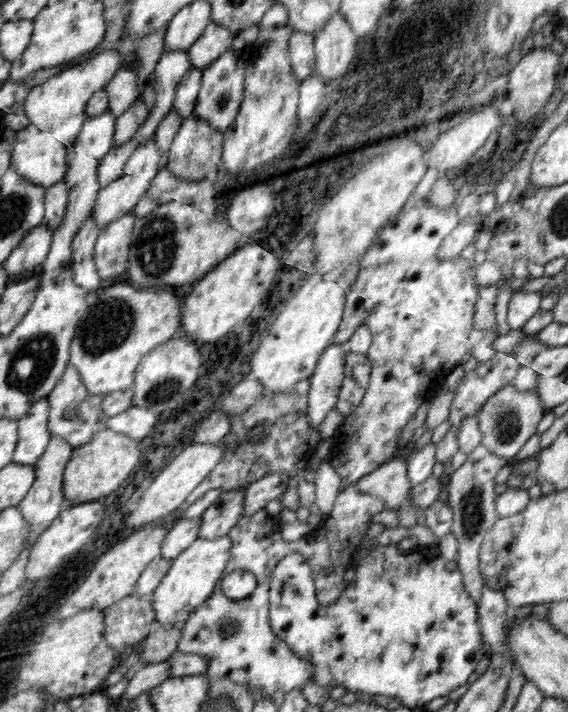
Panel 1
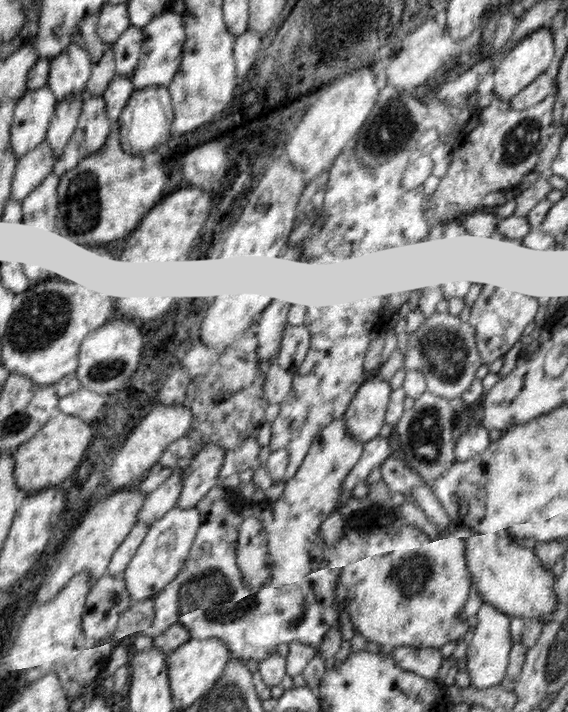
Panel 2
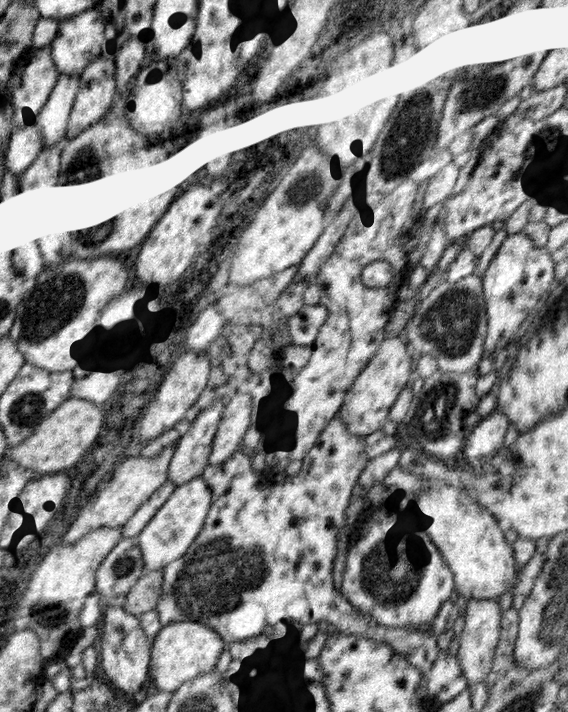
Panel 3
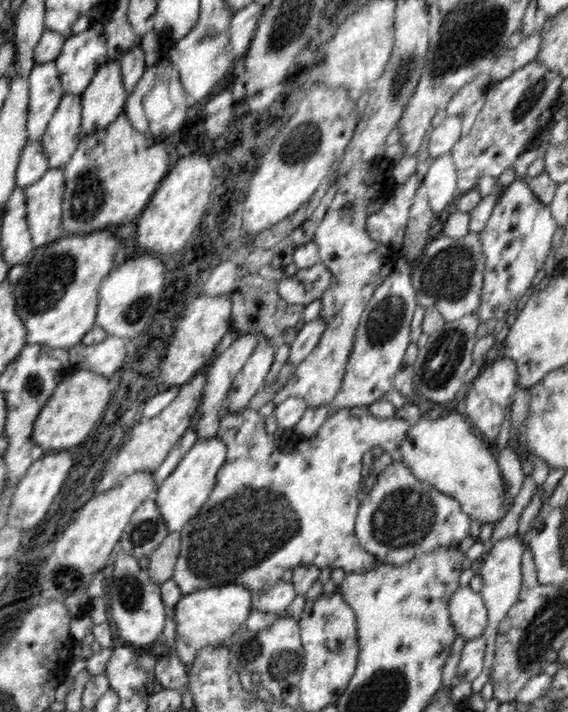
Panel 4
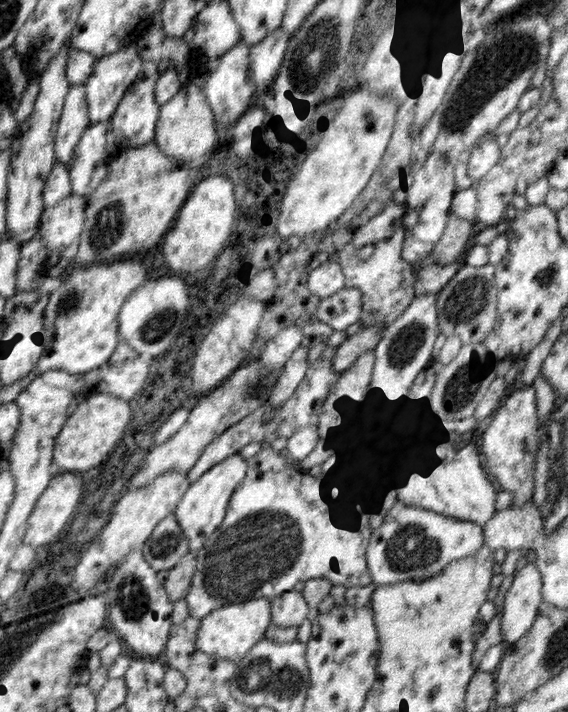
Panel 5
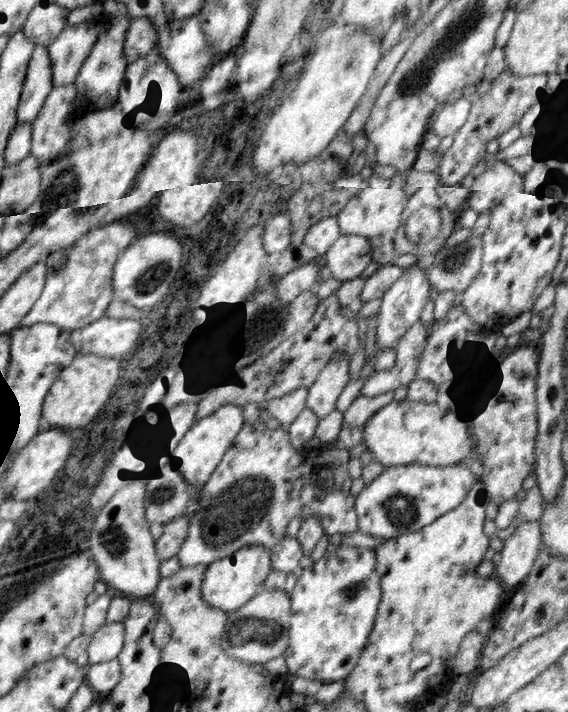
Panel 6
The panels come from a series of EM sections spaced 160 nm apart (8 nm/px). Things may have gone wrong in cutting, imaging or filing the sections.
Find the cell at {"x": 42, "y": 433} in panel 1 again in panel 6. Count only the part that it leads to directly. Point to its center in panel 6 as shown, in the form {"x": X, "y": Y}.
{"x": 17, "y": 304}

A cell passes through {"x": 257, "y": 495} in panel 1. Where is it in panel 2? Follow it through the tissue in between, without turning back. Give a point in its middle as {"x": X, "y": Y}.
{"x": 238, "y": 460}

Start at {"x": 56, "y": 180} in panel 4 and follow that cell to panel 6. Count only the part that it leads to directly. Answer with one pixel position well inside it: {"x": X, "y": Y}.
{"x": 22, "y": 188}

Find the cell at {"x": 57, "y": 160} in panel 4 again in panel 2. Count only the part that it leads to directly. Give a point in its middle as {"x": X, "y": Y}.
{"x": 66, "y": 120}

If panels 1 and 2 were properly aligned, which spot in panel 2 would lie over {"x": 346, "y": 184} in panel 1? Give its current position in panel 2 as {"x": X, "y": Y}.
{"x": 296, "y": 131}

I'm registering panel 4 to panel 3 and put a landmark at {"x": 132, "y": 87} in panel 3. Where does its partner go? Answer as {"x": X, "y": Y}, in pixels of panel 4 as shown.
{"x": 136, "y": 90}

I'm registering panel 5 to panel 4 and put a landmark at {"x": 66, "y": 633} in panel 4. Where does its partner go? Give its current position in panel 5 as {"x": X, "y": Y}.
{"x": 75, "y": 652}

